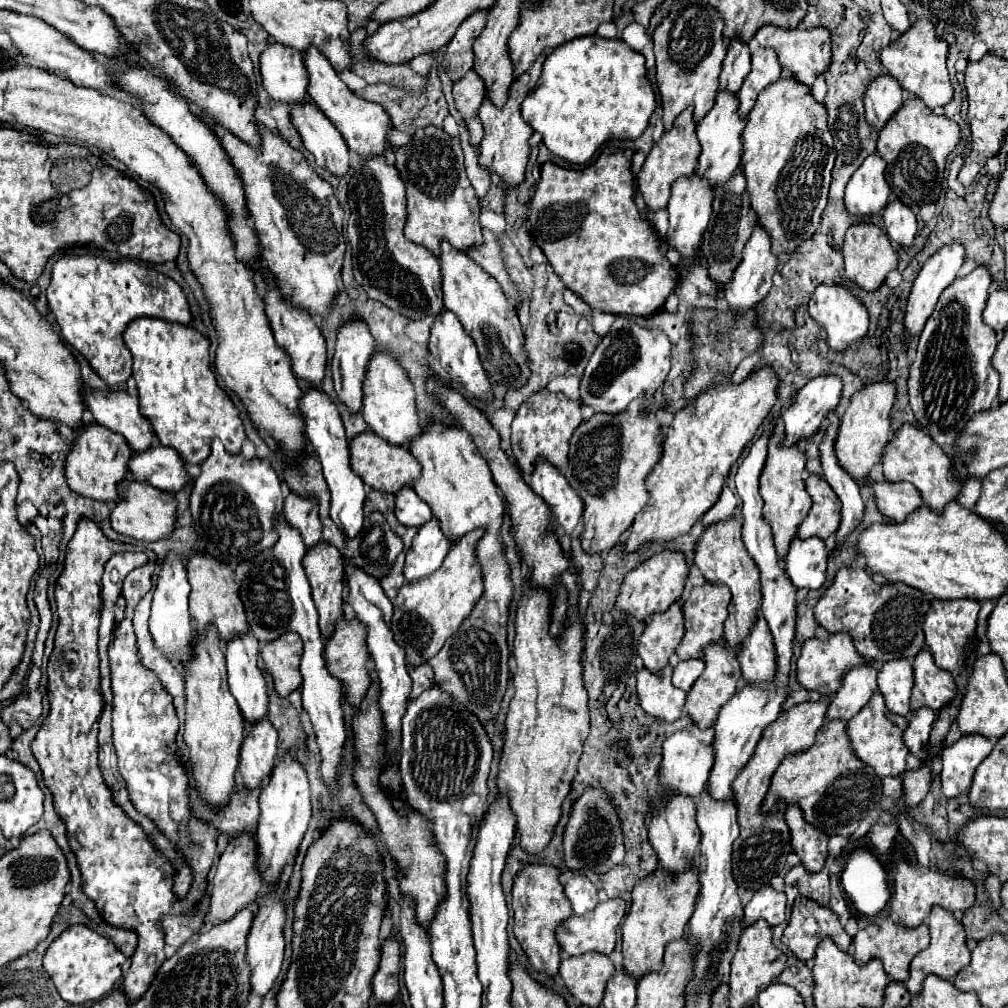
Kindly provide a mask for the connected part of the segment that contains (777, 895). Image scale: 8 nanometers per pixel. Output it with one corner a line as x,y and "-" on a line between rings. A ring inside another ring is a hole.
764,885
760,891
754,893
754,897
744,907
744,921
746,925
752,925
758,919
764,919
770,927
774,927
786,919
784,911
786,895
782,891
776,891
772,885

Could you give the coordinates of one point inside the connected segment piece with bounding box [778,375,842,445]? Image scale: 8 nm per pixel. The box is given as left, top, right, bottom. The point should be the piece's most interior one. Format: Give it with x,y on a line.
803,417

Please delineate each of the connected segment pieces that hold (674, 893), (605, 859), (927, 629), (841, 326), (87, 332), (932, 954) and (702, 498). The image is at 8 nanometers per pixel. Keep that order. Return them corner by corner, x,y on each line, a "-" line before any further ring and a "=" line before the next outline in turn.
698,867
694,871
682,871
678,879
670,879
666,871
656,869
646,879
640,879
632,891
632,907
622,923
622,953
624,953
624,971
642,977
648,971
658,971
662,967
664,947
684,935
686,923
694,913
694,903
698,899
=
590,787
584,791
584,795
574,803
570,819
564,827
564,855
566,865
572,871
578,871
582,875
600,875
612,869
614,865
622,863
624,859
624,843
622,843
622,829
620,821
616,817
616,811
612,807
610,797
606,791
=
936,599
930,603
930,609
924,615
924,637
926,637
926,647
932,653
936,665
940,669
946,669
954,675
964,671
964,661
966,661
966,643
976,637
976,617
980,611
980,603
974,599
950,599
942,601
=
826,283
818,285
810,303
808,303
808,311
810,311
812,319
818,321
822,325
822,329
826,331
826,341
834,351
848,349
850,343
860,341
868,331
868,311
866,311
866,307
860,303
858,297
854,297
842,285
826,285
=
68,257
52,267
52,281
46,289
48,309
60,325
68,345
82,353
90,367
110,385
122,385
132,375
132,355
126,351
122,333
132,319
158,317
174,323
190,323
190,305
182,287
170,277
134,261
106,261
104,257
=
934,907
932,913
930,913
930,919
928,919
928,929
930,929
930,935
932,935
930,947
926,951
920,951
912,959
910,979
906,981
906,989
912,995
918,995
922,991
922,983
924,983
924,979
928,975
936,975
940,979
952,979
958,971
962,971
970,963
970,949
966,947
964,927
962,927
962,923
950,911
=
762,367
740,385
714,385
694,403
678,411
666,431
664,453
646,477
648,503
636,515
632,533
624,539
624,553
638,551
644,543
664,543
688,529
718,501
724,479
740,457
742,449
754,439
760,423
776,403
778,375
770,367

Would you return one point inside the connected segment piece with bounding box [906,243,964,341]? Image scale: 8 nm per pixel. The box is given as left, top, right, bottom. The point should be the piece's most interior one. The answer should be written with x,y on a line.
940,270

